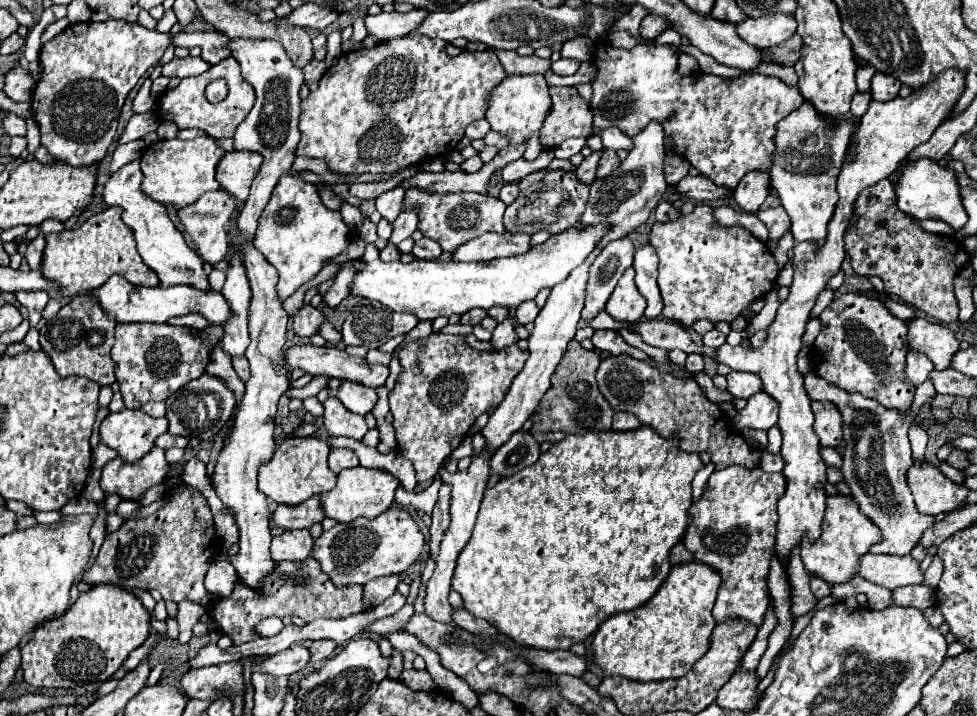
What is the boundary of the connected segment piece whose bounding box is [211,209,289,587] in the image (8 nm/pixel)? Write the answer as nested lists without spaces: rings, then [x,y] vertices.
[[[239,209],[233,211],[229,225],[227,225],[227,237],[231,249],[235,253],[243,255],[243,265],[247,271],[247,279],[251,285],[251,305],[249,305],[249,331],[251,331],[251,343],[245,351],[245,357],[249,359],[251,367],[251,383],[247,385],[243,403],[235,415],[235,425],[229,437],[229,445],[221,451],[217,459],[215,473],[211,477],[211,483],[217,491],[217,497],[223,501],[225,507],[233,509],[233,517],[239,525],[239,553],[229,557],[227,553],[221,553],[221,559],[227,559],[235,569],[241,581],[247,581],[249,587],[257,587],[263,575],[271,573],[271,567],[275,561],[269,553],[271,543],[271,529],[269,529],[269,507],[267,497],[257,489],[257,469],[271,459],[275,451],[273,441],[273,429],[275,429],[275,413],[277,413],[277,401],[287,391],[289,379],[287,369],[283,363],[283,345],[285,345],[285,327],[287,327],[287,313],[283,311],[283,305],[279,303],[275,285],[277,285],[277,271],[259,251],[255,249],[251,239],[243,239],[243,233],[237,227]]]

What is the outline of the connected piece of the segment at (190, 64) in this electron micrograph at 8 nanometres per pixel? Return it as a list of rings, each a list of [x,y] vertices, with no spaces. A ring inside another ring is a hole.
[[[173,57],[173,61],[163,65],[161,75],[165,77],[193,77],[193,75],[201,75],[203,71],[207,71],[211,65],[207,61],[203,61],[201,57],[185,57],[185,59],[177,59]]]

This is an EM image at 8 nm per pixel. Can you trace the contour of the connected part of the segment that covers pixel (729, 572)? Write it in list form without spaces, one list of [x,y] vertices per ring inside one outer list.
[[[729,465],[715,471],[701,499],[689,509],[691,523],[687,527],[683,545],[693,553],[695,561],[713,567],[721,575],[721,587],[713,617],[717,623],[727,619],[745,619],[761,627],[769,611],[767,575],[771,559],[781,557],[775,551],[775,503],[783,497],[787,479],[783,473],[767,473],[759,465],[749,469],[745,465]]]

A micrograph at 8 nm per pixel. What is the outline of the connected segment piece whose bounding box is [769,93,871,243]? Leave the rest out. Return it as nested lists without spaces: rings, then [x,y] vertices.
[[[857,93],[851,103],[851,119],[821,115],[809,101],[803,101],[799,109],[791,111],[777,123],[775,151],[771,163],[771,189],[779,195],[783,209],[791,217],[791,233],[795,241],[823,243],[827,235],[827,223],[837,205],[837,177],[845,159],[851,131],[867,111],[871,93]]]

